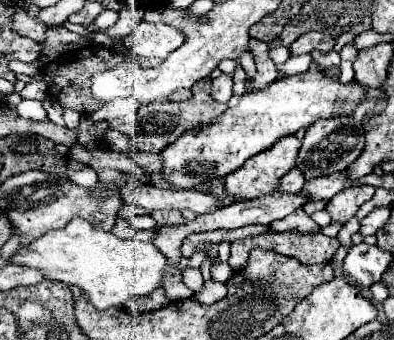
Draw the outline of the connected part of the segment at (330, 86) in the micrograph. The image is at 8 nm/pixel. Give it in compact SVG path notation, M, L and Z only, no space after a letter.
M313 62L305 74L279 78L279 82L271 82L267 90L245 92L239 104L225 110L215 122L185 132L177 142L169 144L161 152L161 172L165 180L177 188L193 188L209 182L211 178L227 176L253 154L267 150L279 138L295 134L299 128L307 128L319 118L353 116L365 94L367 88L359 86L359 82L353 80L349 84L341 84L337 76L329 78L323 68Z

